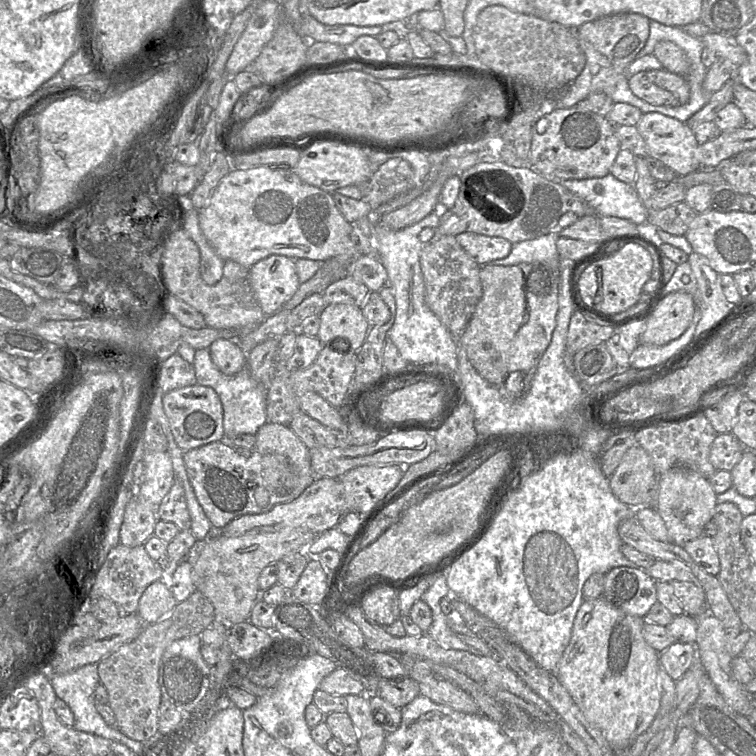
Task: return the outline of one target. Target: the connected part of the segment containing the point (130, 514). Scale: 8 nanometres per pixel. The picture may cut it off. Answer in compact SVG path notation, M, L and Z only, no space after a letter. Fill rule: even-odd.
M134 495L125 507L120 527L120 544L127 547L143 545L154 534L158 521L156 508L157 506Z

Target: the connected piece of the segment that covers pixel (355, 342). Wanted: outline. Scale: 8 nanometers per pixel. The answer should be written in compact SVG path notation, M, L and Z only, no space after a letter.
M346 303L329 304L320 313L317 338L337 352L357 353L369 328L361 307Z

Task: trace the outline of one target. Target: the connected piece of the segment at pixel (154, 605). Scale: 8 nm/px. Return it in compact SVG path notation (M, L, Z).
M167 579L151 583L142 593L137 614L145 624L154 624L168 616L177 605Z

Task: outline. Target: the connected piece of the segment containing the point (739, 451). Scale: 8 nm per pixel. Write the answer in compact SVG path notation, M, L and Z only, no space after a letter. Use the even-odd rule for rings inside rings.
M733 433L719 434L710 448L709 459L716 470L731 471L741 460L746 448Z

